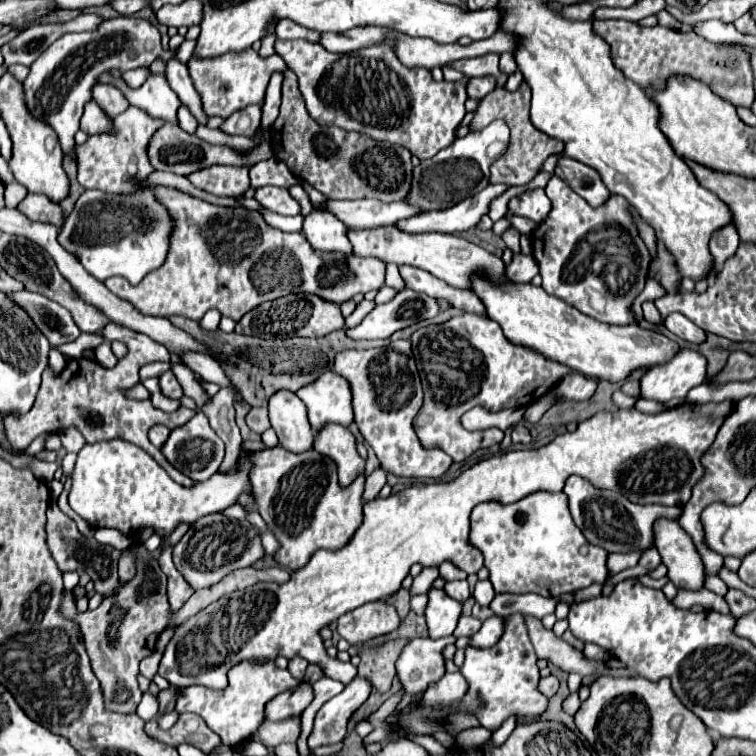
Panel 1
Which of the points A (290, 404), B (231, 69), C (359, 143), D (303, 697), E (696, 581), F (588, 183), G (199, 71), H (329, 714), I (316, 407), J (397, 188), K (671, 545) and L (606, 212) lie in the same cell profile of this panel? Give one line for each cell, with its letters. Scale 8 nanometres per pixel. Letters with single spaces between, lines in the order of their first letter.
A
B G
C J
D
E K
F
H
I
L

